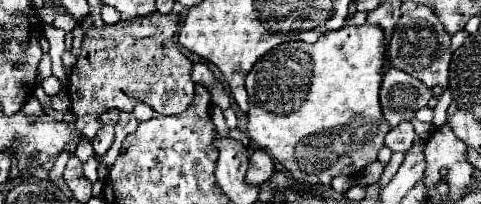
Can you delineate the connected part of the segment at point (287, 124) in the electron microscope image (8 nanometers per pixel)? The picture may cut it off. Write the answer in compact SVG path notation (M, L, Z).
M345 24L341 30L323 34L315 44L285 42L273 48L273 52L267 52L257 60L245 80L251 106L247 116L249 138L257 148L279 160L299 182L327 186L335 176L357 176L365 166L377 160L377 152L385 146L385 134L391 130L379 104L383 62L383 30L373 24Z

